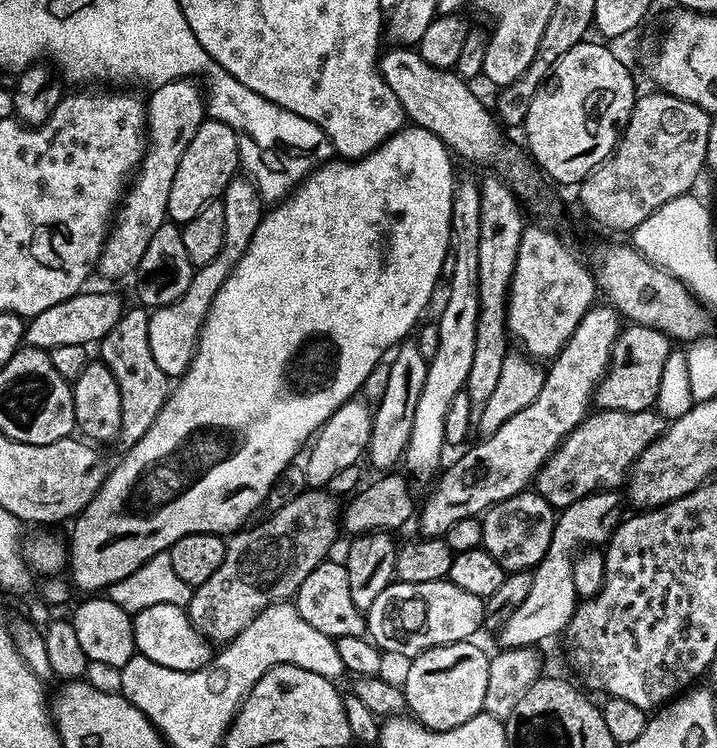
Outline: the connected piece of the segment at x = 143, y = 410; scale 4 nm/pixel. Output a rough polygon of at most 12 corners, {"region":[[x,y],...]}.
{"region":[[129,307],[98,342],[122,394],[119,439],[138,442],[168,401],[150,315]]}

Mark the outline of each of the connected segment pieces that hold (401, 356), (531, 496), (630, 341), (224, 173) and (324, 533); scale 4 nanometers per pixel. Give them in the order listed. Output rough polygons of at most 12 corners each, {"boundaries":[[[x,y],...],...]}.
{"boundaries":[[[412,338],[387,361],[366,460],[403,461],[428,363]],[[535,490],[483,513],[482,547],[505,573],[542,562],[557,513]],[[621,327],[597,409],[647,412],[673,341]],[[204,119],[178,170],[168,220],[223,197],[241,168],[226,122]],[[303,491],[229,535],[186,611],[213,642],[291,601],[341,505]]]}

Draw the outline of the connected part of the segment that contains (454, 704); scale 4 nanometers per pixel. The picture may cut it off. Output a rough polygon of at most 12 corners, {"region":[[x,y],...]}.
{"region":[[467,640],[411,657],[407,711],[445,732],[484,711],[489,653]]}

